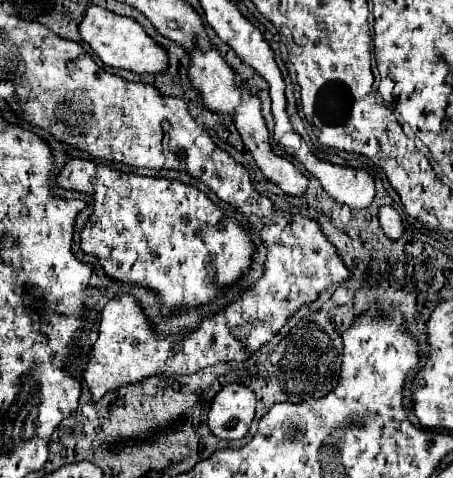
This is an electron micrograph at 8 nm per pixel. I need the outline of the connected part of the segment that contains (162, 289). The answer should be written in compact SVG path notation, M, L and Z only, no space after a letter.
M70 160L60 172L58 184L68 190L84 190L94 198L92 220L80 234L82 250L94 254L110 278L154 288L164 312L212 300L220 286L236 282L250 264L248 232L226 218L204 192L180 180L138 176L90 160Z

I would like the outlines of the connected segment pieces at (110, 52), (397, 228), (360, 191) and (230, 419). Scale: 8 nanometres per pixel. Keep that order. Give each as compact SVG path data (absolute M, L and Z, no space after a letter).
M90 6L78 24L78 32L106 66L124 68L138 74L160 74L168 66L166 50L160 48L134 18L118 16L100 6Z
M382 206L380 212L378 212L378 218L380 218L380 226L384 230L384 234L392 240L400 238L402 234L402 220L398 216L398 212L392 208L392 206Z
M296 150L294 156L342 206L348 206L350 210L366 210L372 204L376 193L375 183L366 170L318 160L310 150Z
M226 384L212 400L208 412L210 430L222 440L244 438L254 418L256 396L244 384Z

